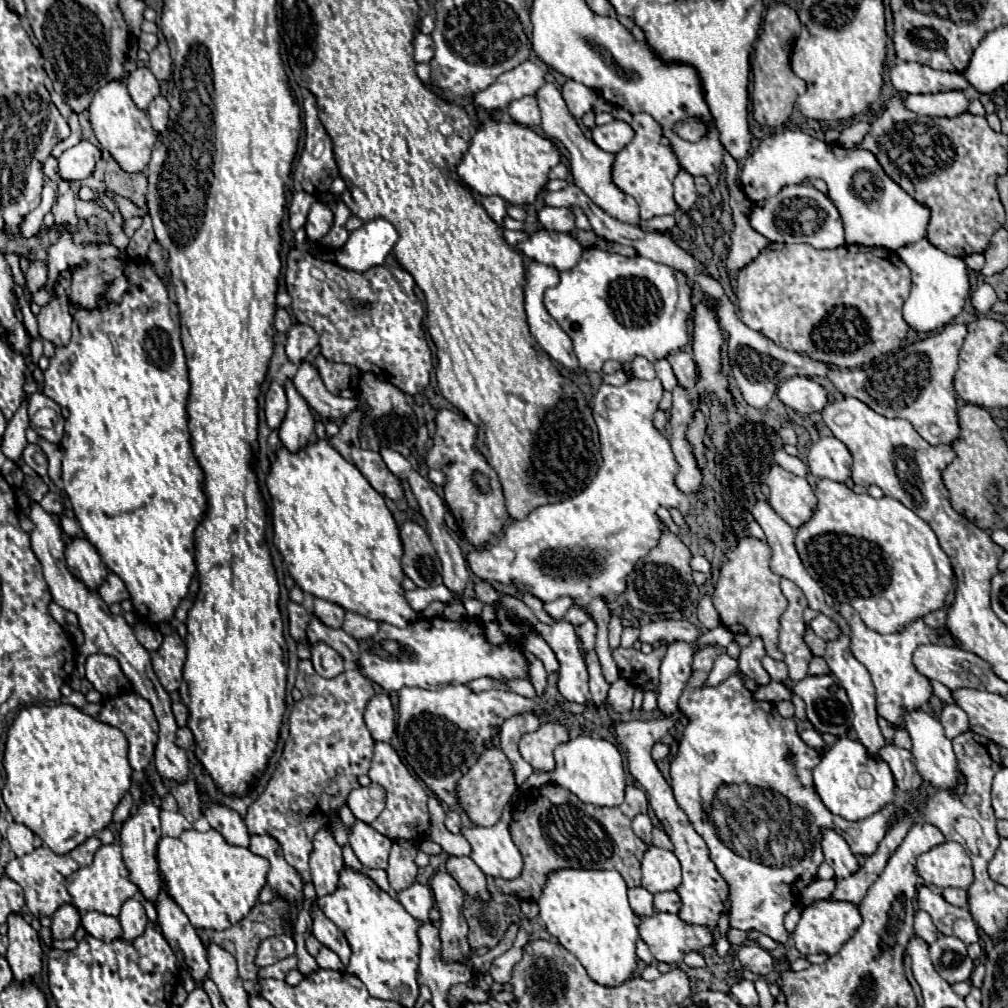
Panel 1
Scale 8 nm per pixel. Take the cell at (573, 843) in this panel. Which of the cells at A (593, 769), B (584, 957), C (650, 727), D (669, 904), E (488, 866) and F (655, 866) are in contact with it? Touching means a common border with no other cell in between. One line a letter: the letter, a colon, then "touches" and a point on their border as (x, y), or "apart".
A: touches (591, 803)
B: touches (584, 869)
C: touches (645, 793)
D: apart
E: touches (517, 848)
F: touches (640, 867)

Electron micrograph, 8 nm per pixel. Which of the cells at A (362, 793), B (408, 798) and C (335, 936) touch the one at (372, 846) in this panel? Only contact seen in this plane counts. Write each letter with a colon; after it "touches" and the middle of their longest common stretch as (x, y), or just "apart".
A: touches (363, 821)
B: touches (381, 832)
C: apart

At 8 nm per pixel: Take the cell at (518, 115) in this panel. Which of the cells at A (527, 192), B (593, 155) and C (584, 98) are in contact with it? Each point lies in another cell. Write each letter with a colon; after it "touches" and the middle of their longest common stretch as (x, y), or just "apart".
A: touches (519, 123)
B: touches (539, 109)
C: apart

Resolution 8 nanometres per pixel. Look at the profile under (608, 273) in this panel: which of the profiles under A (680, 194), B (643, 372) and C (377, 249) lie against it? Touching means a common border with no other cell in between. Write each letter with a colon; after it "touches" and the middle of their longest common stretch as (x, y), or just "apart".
A: apart
B: touches (641, 356)
C: apart

